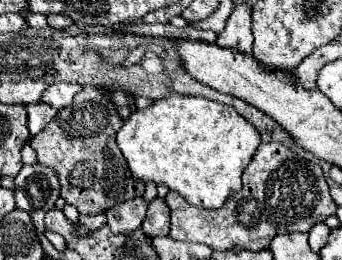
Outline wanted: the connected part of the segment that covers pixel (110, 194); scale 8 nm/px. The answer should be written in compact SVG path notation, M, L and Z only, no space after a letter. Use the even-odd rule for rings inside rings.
M85 86L67 108L59 110L59 116L55 116L43 132L29 138L29 144L37 154L37 162L55 168L61 184L61 198L75 206L81 216L107 212L125 200L143 196L145 192L145 186L131 176L115 142L115 134L121 124L123 120L107 94L95 86Z

